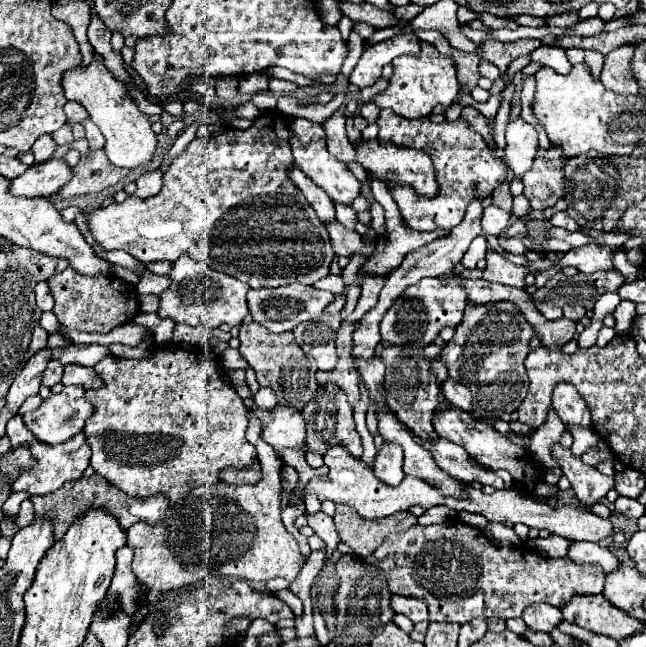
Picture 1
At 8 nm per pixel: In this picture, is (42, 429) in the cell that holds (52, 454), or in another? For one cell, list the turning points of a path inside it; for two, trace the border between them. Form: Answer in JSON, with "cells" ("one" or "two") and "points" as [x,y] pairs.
{"cells":"two","points":[[22,416],[27,429],[31,431],[35,439],[39,440],[39,443],[60,445],[83,432]]}

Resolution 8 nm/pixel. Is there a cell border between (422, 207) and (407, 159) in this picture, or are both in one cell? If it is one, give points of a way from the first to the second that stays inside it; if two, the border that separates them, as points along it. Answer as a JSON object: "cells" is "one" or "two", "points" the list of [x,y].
{"cells":"two","points":[[439,194],[433,198],[419,197],[412,187],[396,187]]}

